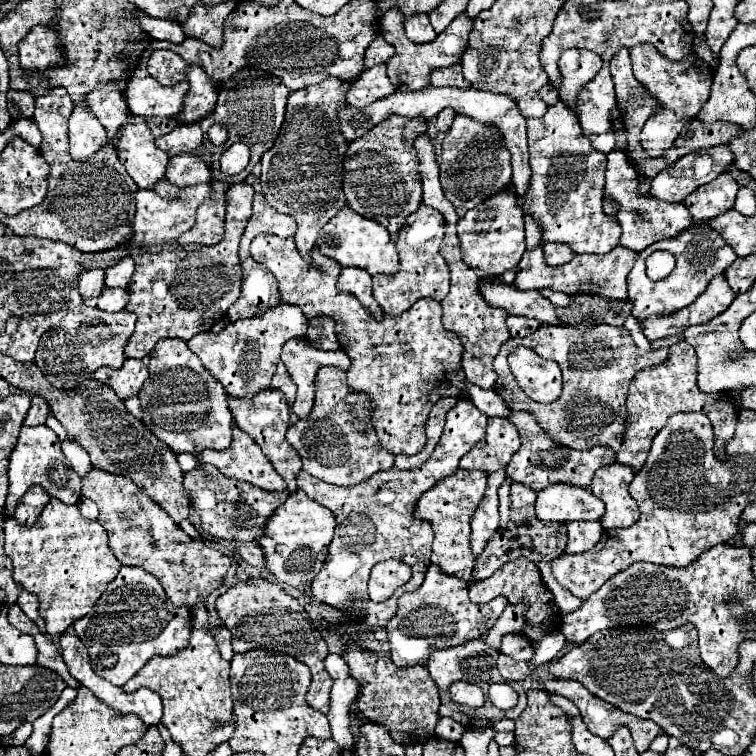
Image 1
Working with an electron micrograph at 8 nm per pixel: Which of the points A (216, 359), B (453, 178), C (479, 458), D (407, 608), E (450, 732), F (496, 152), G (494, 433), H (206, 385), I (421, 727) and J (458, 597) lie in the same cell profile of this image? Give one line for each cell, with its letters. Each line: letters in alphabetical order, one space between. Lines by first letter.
A
B F
C G
D J
E
H
I

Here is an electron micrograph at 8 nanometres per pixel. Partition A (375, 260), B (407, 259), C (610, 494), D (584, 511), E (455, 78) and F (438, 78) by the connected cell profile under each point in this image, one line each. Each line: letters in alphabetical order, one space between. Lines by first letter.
A
B
C
D
E F

